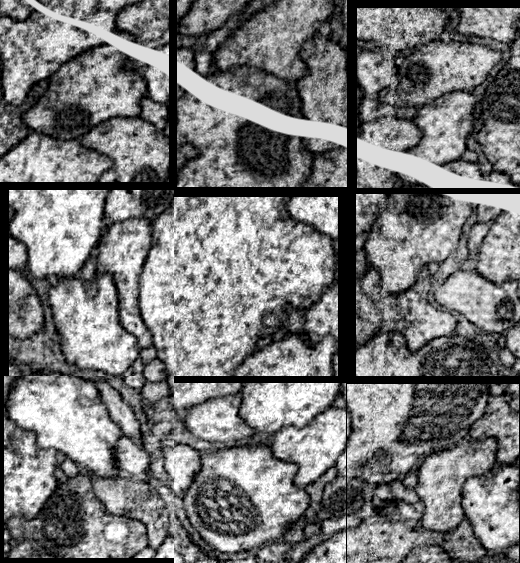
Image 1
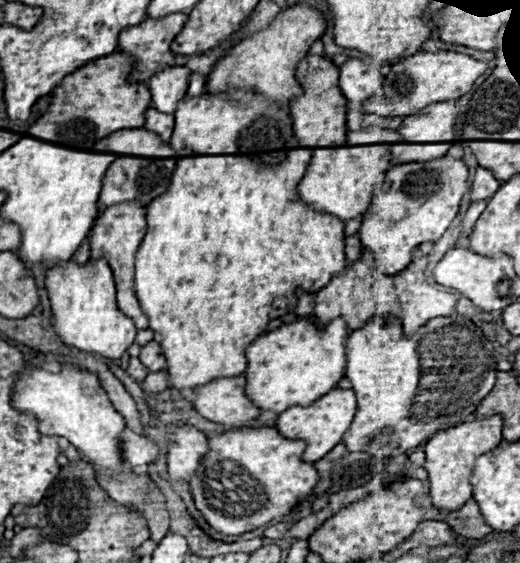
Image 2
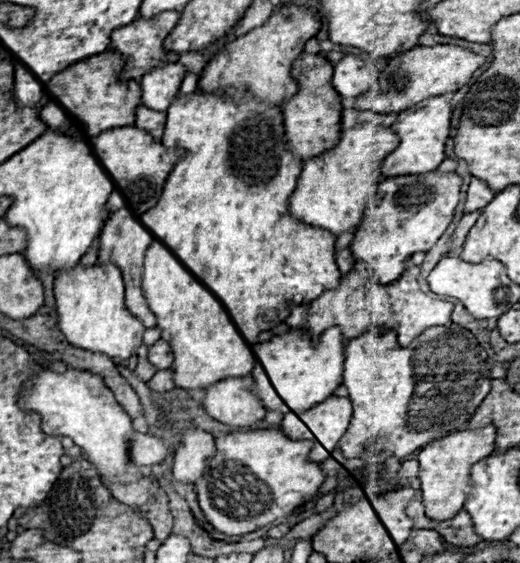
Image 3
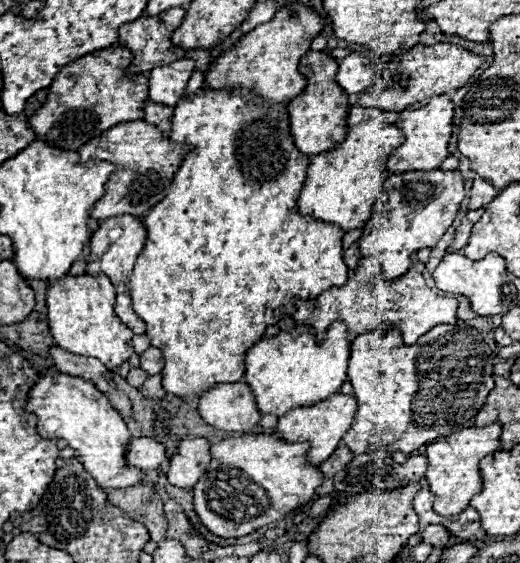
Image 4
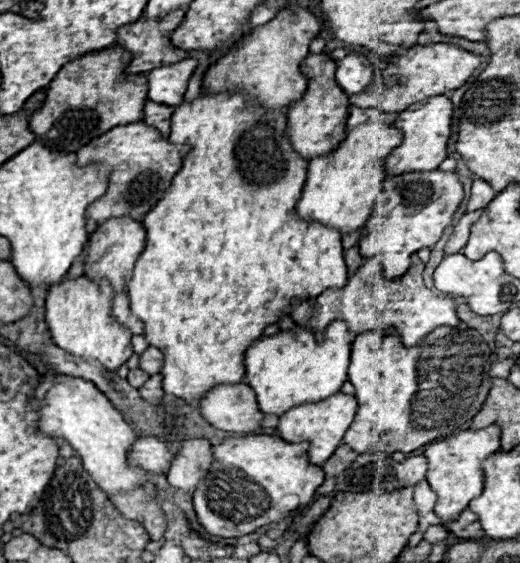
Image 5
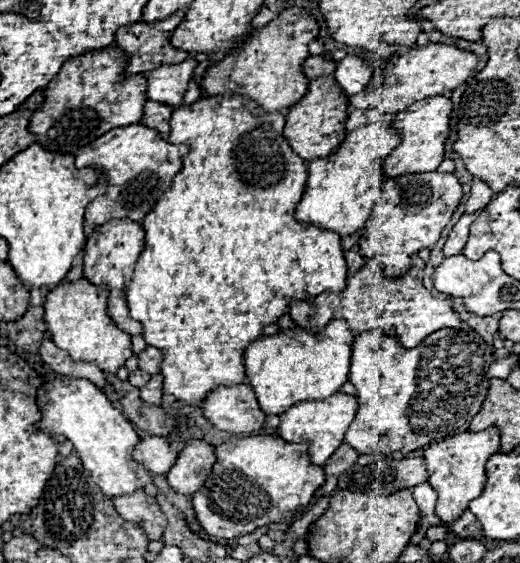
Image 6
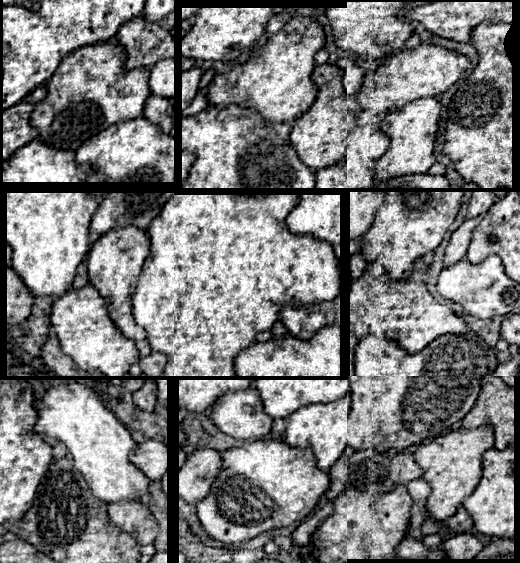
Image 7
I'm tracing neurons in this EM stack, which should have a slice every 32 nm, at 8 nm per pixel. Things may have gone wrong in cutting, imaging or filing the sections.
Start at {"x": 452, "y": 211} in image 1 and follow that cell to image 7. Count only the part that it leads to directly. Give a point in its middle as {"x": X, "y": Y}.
{"x": 415, "y": 215}

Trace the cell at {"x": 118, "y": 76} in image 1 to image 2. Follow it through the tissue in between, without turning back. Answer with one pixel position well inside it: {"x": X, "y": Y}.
{"x": 92, "y": 102}

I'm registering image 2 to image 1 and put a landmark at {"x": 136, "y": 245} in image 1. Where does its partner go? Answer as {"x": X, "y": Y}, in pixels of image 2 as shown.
{"x": 132, "y": 228}

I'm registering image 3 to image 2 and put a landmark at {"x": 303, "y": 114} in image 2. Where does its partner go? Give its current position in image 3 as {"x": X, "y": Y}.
{"x": 297, "y": 111}

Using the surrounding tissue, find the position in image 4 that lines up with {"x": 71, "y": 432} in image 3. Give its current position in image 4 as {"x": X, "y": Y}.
{"x": 66, "y": 436}

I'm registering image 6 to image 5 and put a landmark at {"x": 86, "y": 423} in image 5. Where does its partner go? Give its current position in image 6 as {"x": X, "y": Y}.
{"x": 86, "y": 423}

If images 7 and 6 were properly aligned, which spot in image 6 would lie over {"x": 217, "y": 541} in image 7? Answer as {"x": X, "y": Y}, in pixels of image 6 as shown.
{"x": 212, "y": 537}

